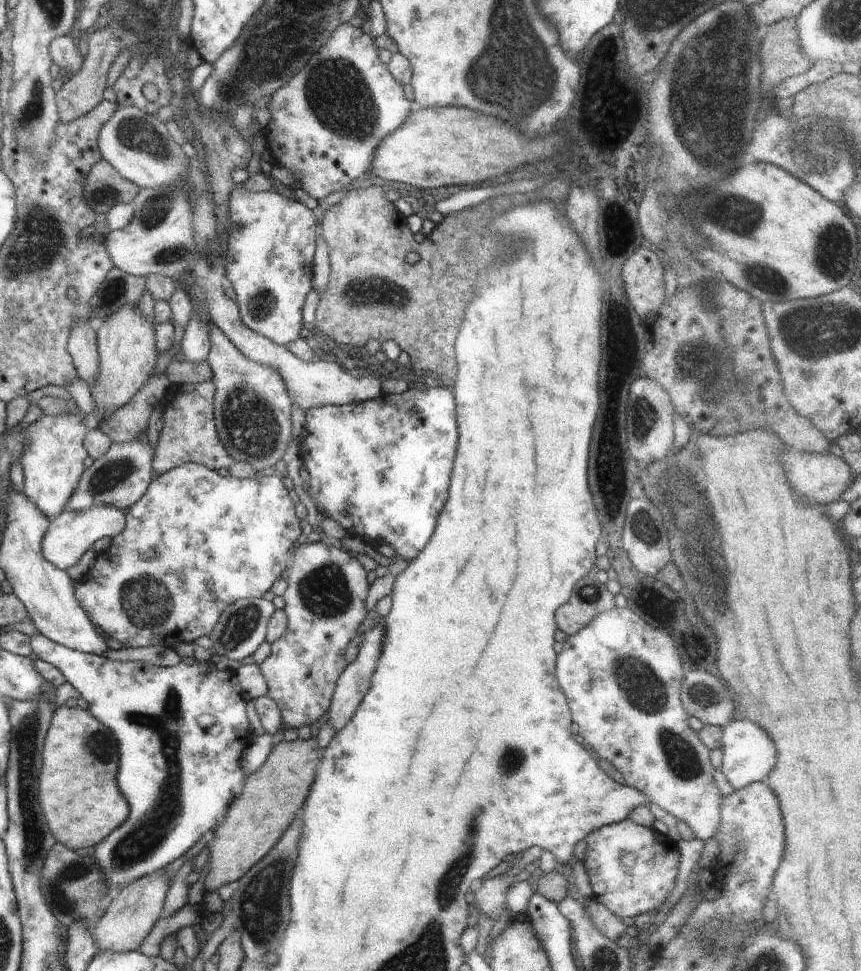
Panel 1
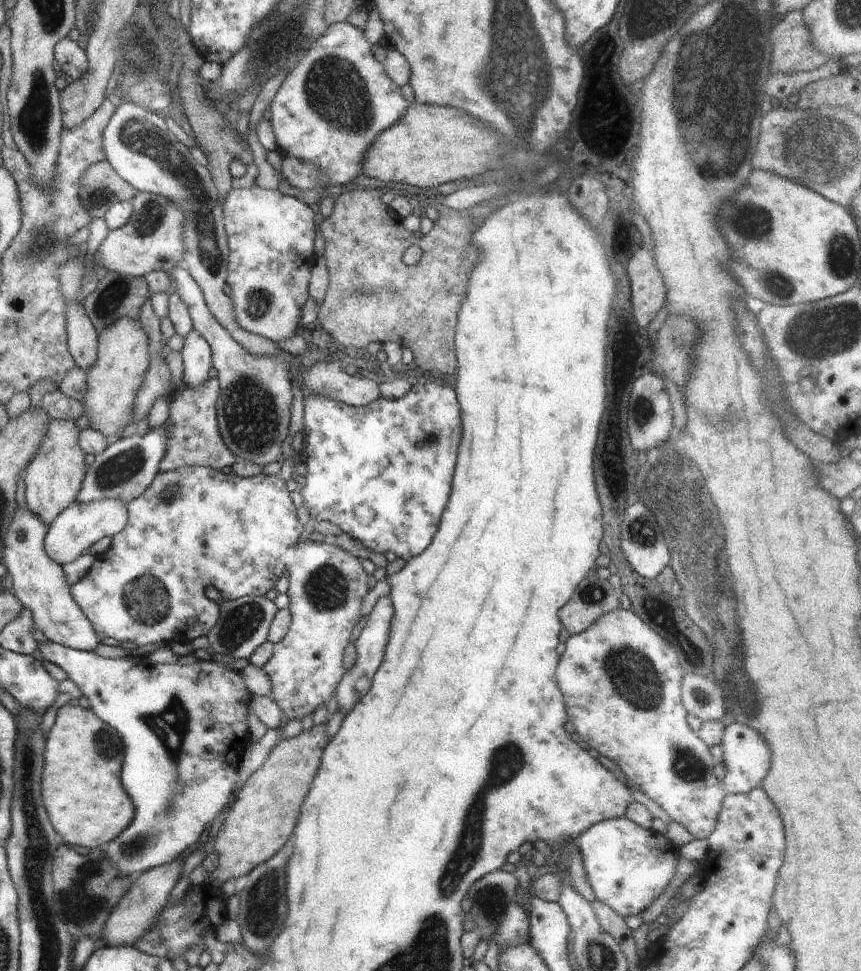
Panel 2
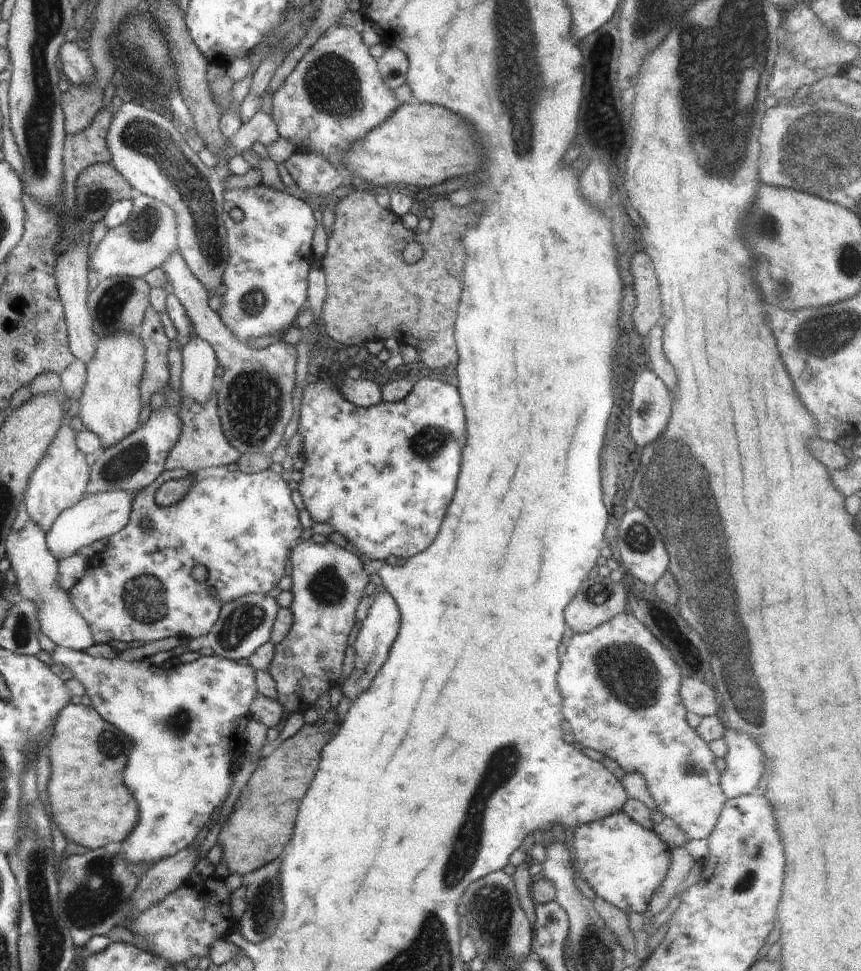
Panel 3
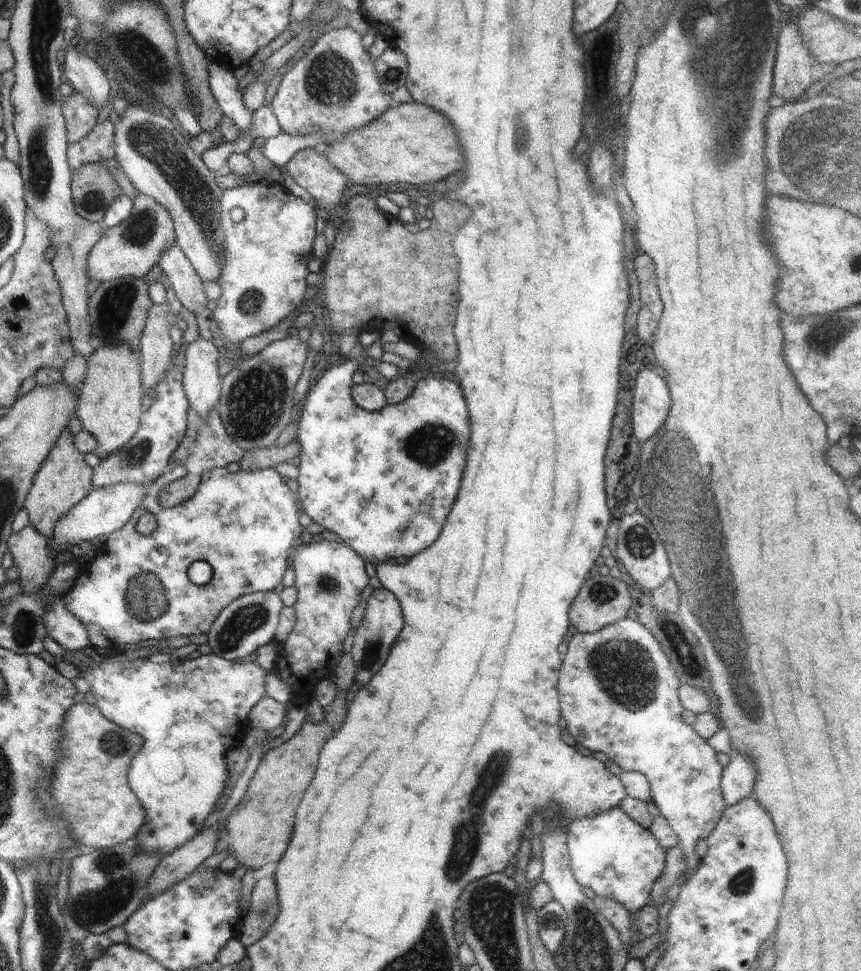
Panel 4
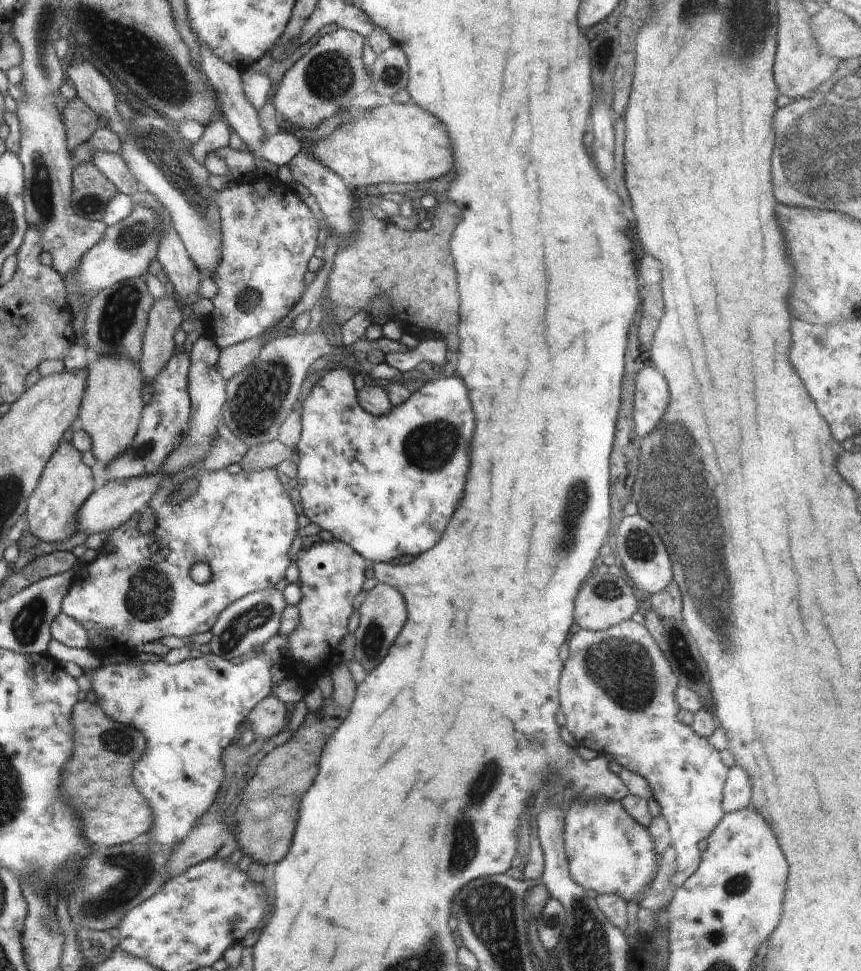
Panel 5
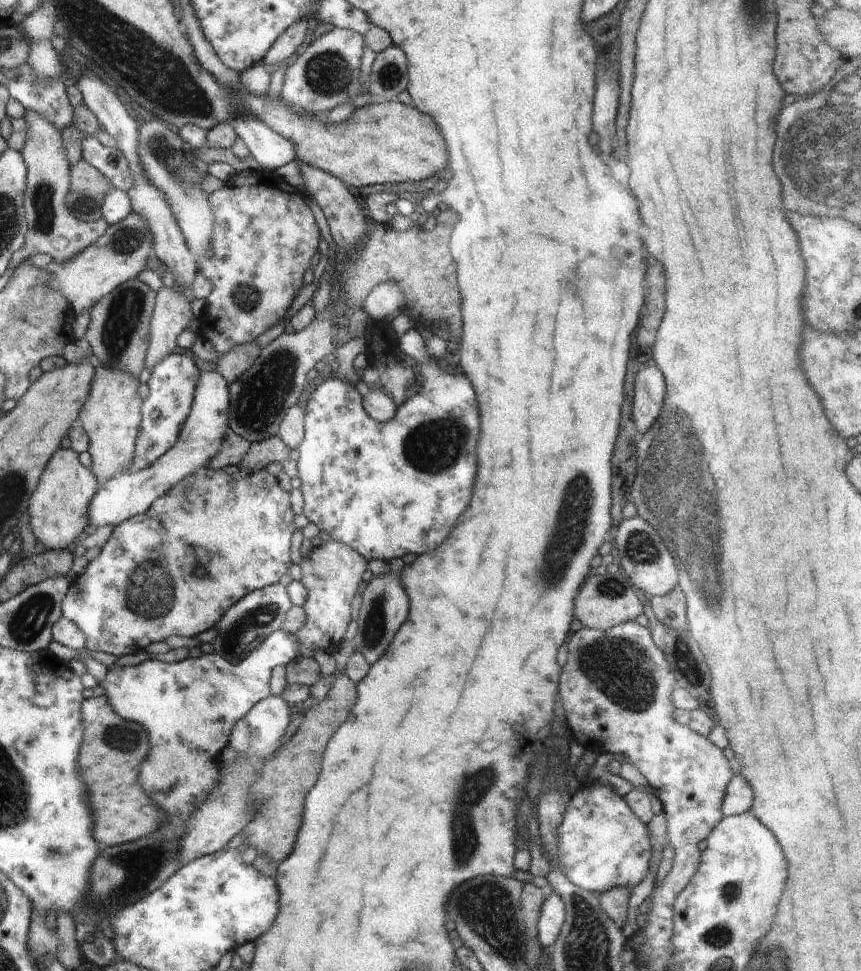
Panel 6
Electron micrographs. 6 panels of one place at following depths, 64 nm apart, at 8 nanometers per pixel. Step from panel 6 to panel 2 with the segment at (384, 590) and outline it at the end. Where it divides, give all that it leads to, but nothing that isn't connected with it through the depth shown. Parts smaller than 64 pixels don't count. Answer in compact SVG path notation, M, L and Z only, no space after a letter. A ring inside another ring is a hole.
M382 596L377 602L372 612L368 616L366 626L360 632L355 641L356 648L356 661L354 666L348 670L342 676L342 680L336 688L336 702L338 702L338 710L342 714L346 715L352 706L357 704L366 693L370 691L373 678L375 676L380 662L382 662L382 656L384 656L384 648L386 648L386 642L388 642L388 630L390 630L390 624L392 624L392 616L394 616L394 608L392 608L392 600L389 596Z

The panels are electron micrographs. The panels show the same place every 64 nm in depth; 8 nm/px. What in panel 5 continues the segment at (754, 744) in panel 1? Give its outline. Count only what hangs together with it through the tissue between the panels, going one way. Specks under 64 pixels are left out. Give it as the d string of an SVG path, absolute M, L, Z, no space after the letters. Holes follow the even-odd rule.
M740 766L728 769L723 786L722 806L726 813L742 810L750 804L750 778Z

